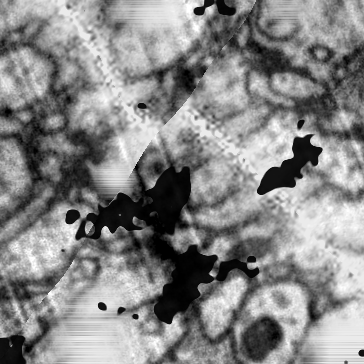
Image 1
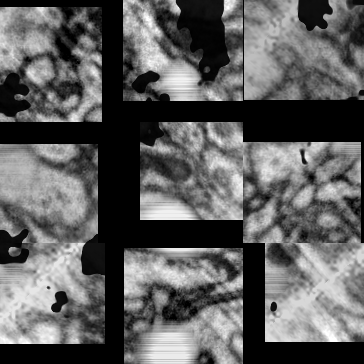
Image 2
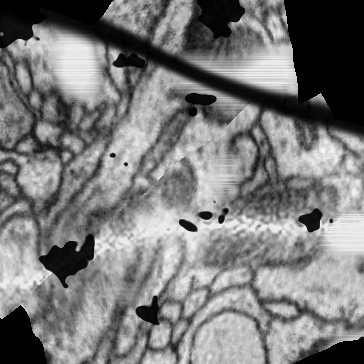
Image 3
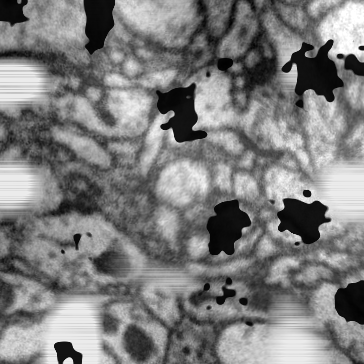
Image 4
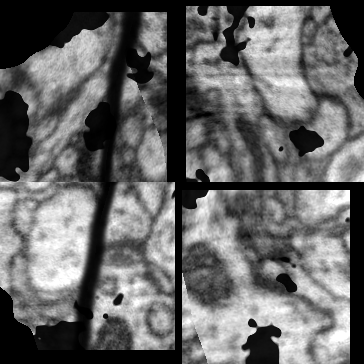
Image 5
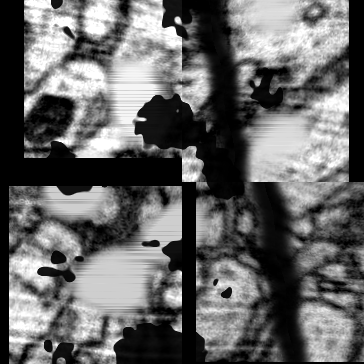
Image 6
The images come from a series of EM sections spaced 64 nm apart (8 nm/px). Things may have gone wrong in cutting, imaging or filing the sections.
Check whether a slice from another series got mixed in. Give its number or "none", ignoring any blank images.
3

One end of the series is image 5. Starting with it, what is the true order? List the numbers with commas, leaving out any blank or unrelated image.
5, 1, 6, 4, 2

